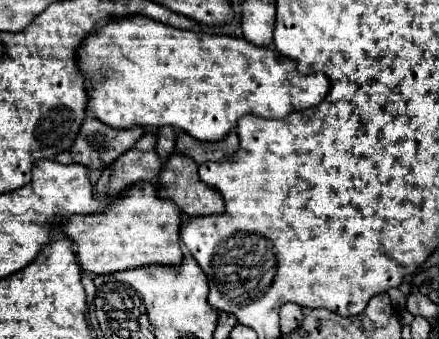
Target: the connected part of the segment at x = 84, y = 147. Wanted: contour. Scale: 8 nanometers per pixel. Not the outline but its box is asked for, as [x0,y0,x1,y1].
[70,117,142,169]

